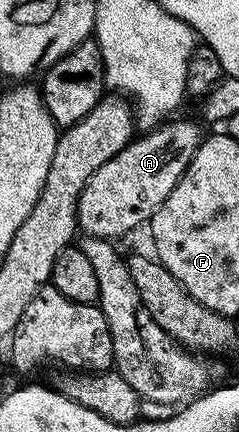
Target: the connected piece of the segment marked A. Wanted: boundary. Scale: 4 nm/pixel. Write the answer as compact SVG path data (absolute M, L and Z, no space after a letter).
M168 119L158 128L136 135L131 143L125 145L116 156L109 158L109 162L105 162L101 170L94 172L89 182L85 182L75 206L75 223L83 236L92 236L98 240L118 241L118 236L123 236L126 232L141 227L142 224L144 227L150 221L151 215L159 209L161 202L169 198L169 194L177 186L177 182L186 172L187 167L191 165L193 154L205 139L204 133L199 133L199 128L193 121L177 119Z

